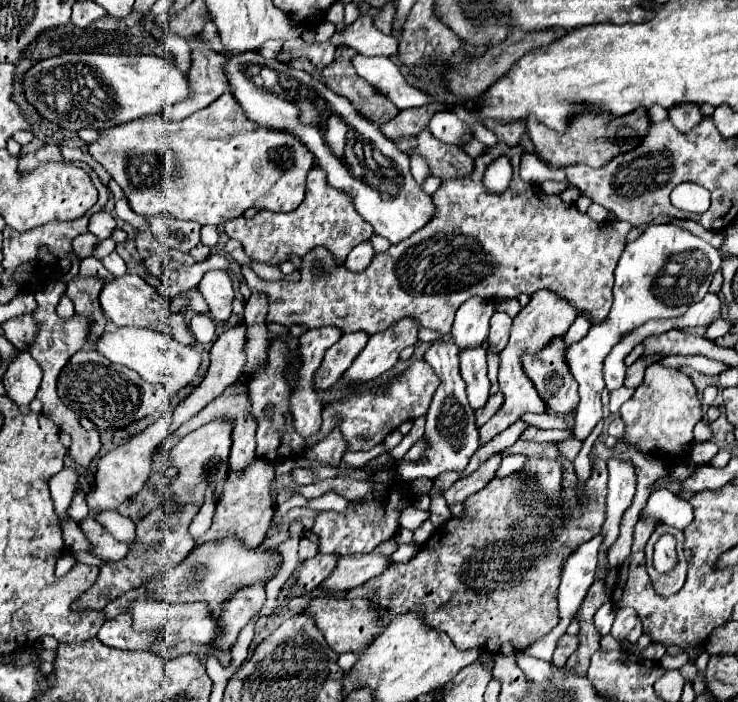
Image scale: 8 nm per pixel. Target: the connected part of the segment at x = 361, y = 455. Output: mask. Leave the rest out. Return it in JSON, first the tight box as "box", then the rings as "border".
{"box":[341,443,385,468],"border":[[[380,443],[378,446],[375,446],[366,452],[346,452],[342,458],[341,464],[345,464],[353,468],[361,468],[372,459],[382,455],[385,451],[384,446]]]}

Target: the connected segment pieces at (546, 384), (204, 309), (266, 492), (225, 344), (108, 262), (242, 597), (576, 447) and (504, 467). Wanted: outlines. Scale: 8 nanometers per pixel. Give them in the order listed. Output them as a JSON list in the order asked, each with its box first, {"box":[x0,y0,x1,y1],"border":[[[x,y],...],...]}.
[{"box":[522,336,578,414],"border":[[[556,336],[554,340],[548,342],[548,346],[544,346],[540,352],[536,352],[534,356],[532,354],[526,354],[522,356],[522,366],[524,366],[524,372],[526,376],[532,380],[534,388],[538,390],[540,398],[546,402],[546,406],[556,412],[556,414],[572,414],[576,410],[576,404],[578,404],[578,384],[576,380],[572,380],[572,374],[570,374],[570,368],[568,368],[568,362],[566,362],[566,342],[562,336]]]},{"box":[188,290,210,314],"border":[[[190,290],[188,296],[190,296],[190,308],[192,308],[192,312],[196,312],[196,314],[208,314],[210,308],[208,308],[206,300],[202,298],[202,294],[198,290]]]},{"box":[198,460,274,546],"border":[[[266,460],[252,462],[252,468],[248,468],[244,476],[230,474],[226,478],[224,492],[218,498],[212,526],[206,534],[198,538],[198,544],[208,542],[208,540],[220,540],[220,536],[226,536],[226,532],[232,532],[232,534],[238,534],[248,546],[260,546],[262,540],[266,538],[266,532],[272,524],[272,514],[274,514],[274,504],[270,496],[272,478],[274,478],[274,466],[268,464]]]},{"box":[172,322,246,432],"border":[[[244,322],[228,328],[226,332],[222,332],[222,334],[216,338],[216,342],[214,342],[214,346],[212,346],[212,350],[210,350],[210,366],[208,366],[208,370],[206,370],[206,376],[204,376],[202,382],[200,382],[198,386],[194,386],[194,390],[192,390],[184,400],[180,400],[180,402],[176,404],[176,408],[174,408],[174,414],[172,414],[172,418],[174,418],[174,422],[172,422],[172,432],[176,432],[182,422],[186,422],[186,420],[190,420],[192,416],[196,416],[208,402],[212,402],[212,400],[214,400],[216,396],[220,396],[234,380],[238,380],[238,376],[240,376],[240,372],[242,372],[242,368],[244,368],[244,364],[246,364],[246,350],[244,350],[244,348],[246,348],[246,324],[244,324]]]},{"box":[102,252,126,276],"border":[[[116,252],[108,254],[106,258],[102,258],[102,264],[104,264],[104,266],[108,268],[108,272],[114,274],[114,276],[122,276],[122,274],[126,272],[126,262],[124,262]]]},{"box":[214,584,266,652],"border":[[[254,584],[252,588],[242,588],[228,600],[224,606],[224,612],[218,620],[218,638],[214,640],[214,648],[218,652],[230,652],[232,646],[236,644],[236,638],[240,630],[262,610],[266,602],[264,594],[264,584]]]},{"box":[556,438,583,462],"border":[[[567,438],[564,441],[556,443],[562,455],[571,462],[574,462],[579,451],[581,450],[582,444],[583,442],[577,440],[576,438]]]},{"box":[496,456,526,478],"border":[[[504,456],[502,462],[500,462],[500,468],[496,470],[496,476],[498,476],[498,478],[500,478],[500,476],[502,476],[502,478],[504,478],[504,476],[510,476],[512,472],[516,472],[516,470],[522,468],[524,460],[526,460],[526,456]]]}]

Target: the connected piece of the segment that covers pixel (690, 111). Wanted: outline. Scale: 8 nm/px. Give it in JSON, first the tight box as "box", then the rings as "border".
{"box":[668,104,702,132],"border":[[[676,104],[674,108],[668,108],[668,118],[680,132],[688,132],[702,120],[702,112],[698,104]]]}

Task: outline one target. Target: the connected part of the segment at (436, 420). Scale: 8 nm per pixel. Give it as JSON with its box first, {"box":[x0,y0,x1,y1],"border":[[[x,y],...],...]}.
{"box":[396,342,480,482],"border":[[[434,342],[426,350],[424,360],[434,368],[434,372],[440,378],[440,386],[438,386],[438,390],[432,398],[432,404],[428,408],[428,414],[426,414],[426,434],[424,436],[428,438],[432,448],[428,448],[426,460],[420,460],[416,464],[400,462],[396,466],[396,470],[400,472],[404,482],[416,480],[416,478],[434,480],[442,472],[462,472],[466,468],[468,460],[480,448],[478,428],[474,426],[474,410],[470,408],[470,404],[466,400],[466,384],[458,370],[458,346],[450,344],[450,342]]]}

